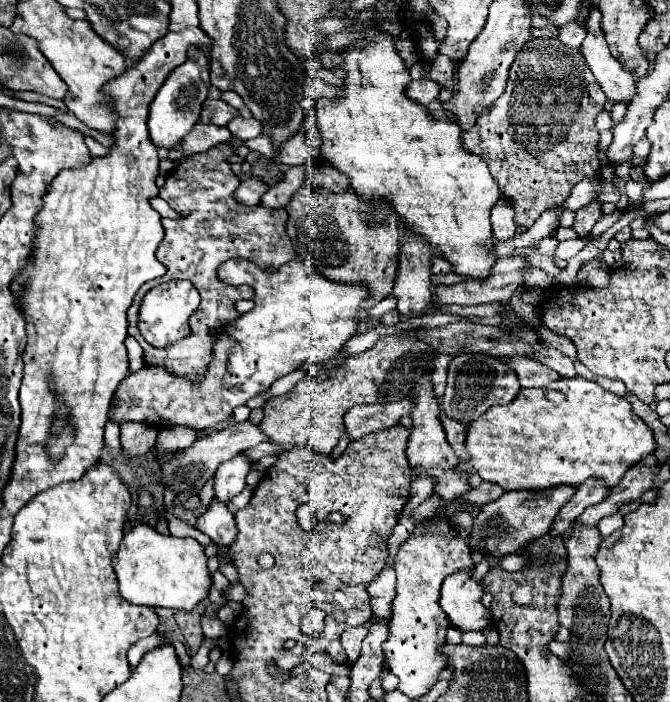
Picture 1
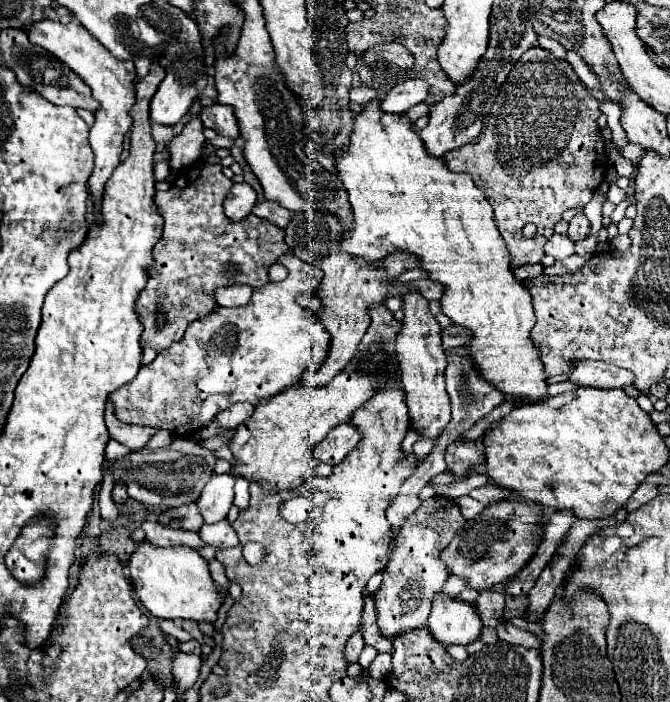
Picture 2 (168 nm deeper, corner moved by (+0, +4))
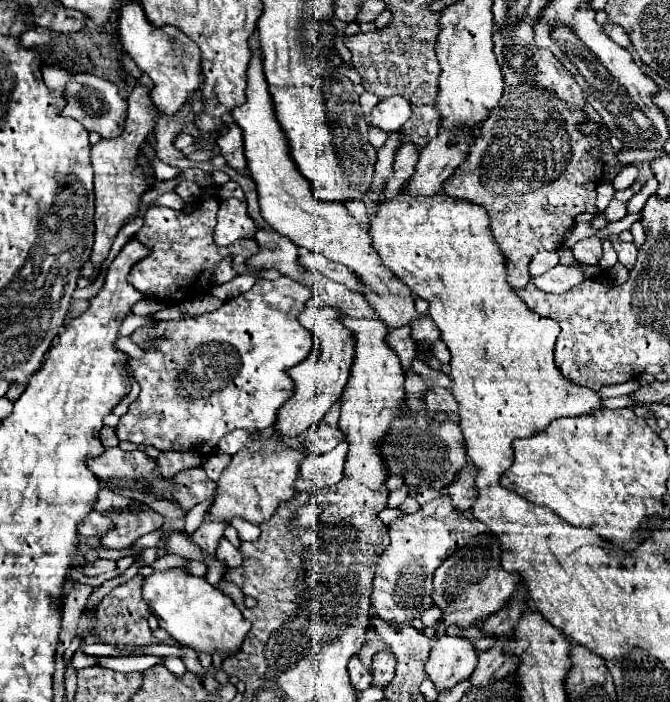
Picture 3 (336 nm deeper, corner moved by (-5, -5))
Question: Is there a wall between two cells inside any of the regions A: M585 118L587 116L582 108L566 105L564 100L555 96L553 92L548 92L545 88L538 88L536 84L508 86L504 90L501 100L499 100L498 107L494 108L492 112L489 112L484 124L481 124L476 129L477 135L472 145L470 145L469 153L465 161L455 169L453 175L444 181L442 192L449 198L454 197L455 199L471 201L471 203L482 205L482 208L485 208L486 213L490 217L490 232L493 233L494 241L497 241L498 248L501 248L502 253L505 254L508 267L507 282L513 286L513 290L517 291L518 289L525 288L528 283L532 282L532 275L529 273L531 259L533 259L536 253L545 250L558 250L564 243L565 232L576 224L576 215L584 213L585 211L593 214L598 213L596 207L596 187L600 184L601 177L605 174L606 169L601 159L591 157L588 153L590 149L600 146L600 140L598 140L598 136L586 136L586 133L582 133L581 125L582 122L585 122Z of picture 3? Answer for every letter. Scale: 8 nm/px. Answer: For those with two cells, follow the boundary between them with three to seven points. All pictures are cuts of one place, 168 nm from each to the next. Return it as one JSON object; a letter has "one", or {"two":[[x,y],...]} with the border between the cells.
{"A":"one"}

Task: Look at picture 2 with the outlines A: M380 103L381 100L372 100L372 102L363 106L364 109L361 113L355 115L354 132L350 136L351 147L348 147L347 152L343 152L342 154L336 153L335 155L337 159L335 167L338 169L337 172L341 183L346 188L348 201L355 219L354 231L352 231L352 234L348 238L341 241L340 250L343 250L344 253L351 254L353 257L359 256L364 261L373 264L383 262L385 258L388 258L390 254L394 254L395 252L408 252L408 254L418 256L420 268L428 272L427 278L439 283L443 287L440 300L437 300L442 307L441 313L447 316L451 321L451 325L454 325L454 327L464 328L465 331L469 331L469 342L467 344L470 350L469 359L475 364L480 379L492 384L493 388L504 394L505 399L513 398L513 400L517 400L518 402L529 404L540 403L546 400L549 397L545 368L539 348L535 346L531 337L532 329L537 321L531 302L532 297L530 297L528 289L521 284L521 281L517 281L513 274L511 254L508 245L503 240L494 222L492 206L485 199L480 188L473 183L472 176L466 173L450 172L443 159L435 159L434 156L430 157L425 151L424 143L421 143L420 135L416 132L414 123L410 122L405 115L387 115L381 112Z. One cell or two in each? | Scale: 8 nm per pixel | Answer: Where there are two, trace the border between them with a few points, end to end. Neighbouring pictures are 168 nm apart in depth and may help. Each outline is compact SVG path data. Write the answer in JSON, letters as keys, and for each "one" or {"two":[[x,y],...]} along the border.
{"A":"one"}

